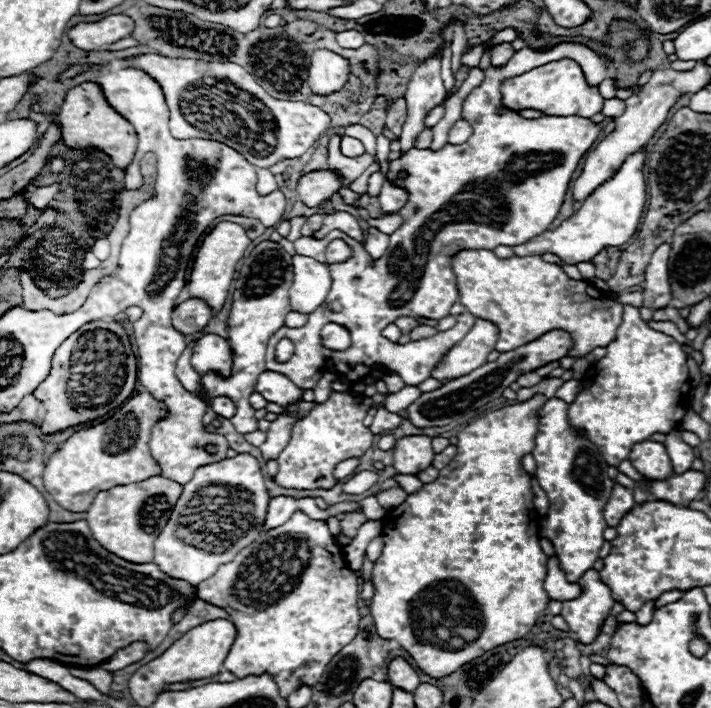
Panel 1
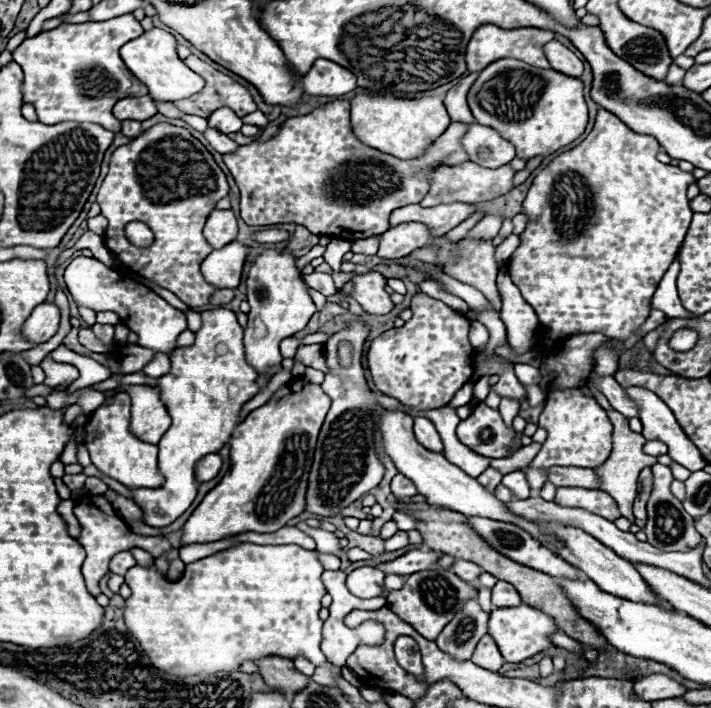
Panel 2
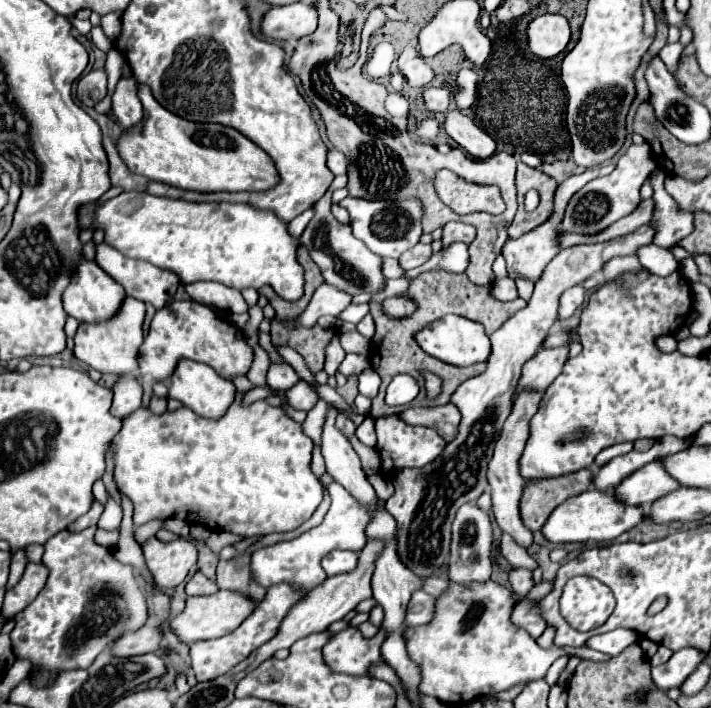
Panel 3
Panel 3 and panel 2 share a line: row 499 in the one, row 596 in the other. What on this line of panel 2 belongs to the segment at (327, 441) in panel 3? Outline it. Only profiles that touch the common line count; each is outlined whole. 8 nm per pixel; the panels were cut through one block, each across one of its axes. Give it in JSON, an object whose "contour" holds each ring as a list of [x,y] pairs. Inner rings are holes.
{"contour":[[[372,566],[356,568],[348,574],[346,588],[358,598],[376,598],[384,590],[384,574]]]}

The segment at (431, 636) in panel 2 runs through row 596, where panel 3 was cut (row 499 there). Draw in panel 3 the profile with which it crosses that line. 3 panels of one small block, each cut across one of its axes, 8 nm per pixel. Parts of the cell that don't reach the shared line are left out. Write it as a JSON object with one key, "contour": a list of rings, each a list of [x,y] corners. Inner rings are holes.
{"contour":[[[640,226],[636,232],[628,234],[628,236],[620,236],[620,238],[612,238],[608,242],[600,242],[600,244],[578,244],[578,246],[570,246],[570,248],[564,248],[560,250],[560,254],[556,254],[550,264],[546,266],[544,274],[540,276],[540,280],[536,282],[534,286],[534,294],[532,298],[528,300],[528,306],[518,310],[516,316],[508,318],[492,336],[492,354],[488,358],[488,368],[470,378],[468,382],[460,384],[456,388],[456,392],[452,394],[450,402],[460,410],[462,414],[462,422],[460,422],[460,432],[458,436],[446,446],[446,450],[440,454],[440,458],[436,458],[436,462],[424,466],[424,468],[418,468],[418,470],[400,470],[396,476],[394,476],[394,494],[388,498],[386,502],[386,512],[396,520],[398,524],[398,530],[396,530],[396,544],[398,544],[398,554],[400,554],[400,560],[404,562],[404,566],[410,566],[410,570],[416,574],[416,576],[432,576],[432,572],[436,568],[440,568],[442,564],[448,562],[448,554],[450,554],[450,526],[452,526],[452,518],[456,514],[456,510],[466,504],[466,502],[474,502],[478,500],[478,496],[486,490],[488,486],[488,480],[486,480],[486,468],[488,468],[488,462],[492,458],[492,452],[494,452],[494,446],[496,446],[496,440],[500,438],[500,430],[502,430],[502,424],[506,422],[506,418],[510,416],[512,412],[512,404],[510,404],[510,398],[512,398],[512,392],[518,384],[518,378],[520,378],[520,370],[524,366],[526,360],[530,360],[544,344],[546,336],[548,336],[548,330],[552,328],[552,324],[556,322],[558,318],[558,304],[560,304],[560,294],[570,288],[570,286],[576,286],[576,284],[582,284],[584,280],[588,280],[594,272],[600,272],[604,268],[604,264],[616,256],[630,256],[630,254],[636,254],[638,248],[646,246],[646,244],[652,244],[654,240],[654,226]]]}

